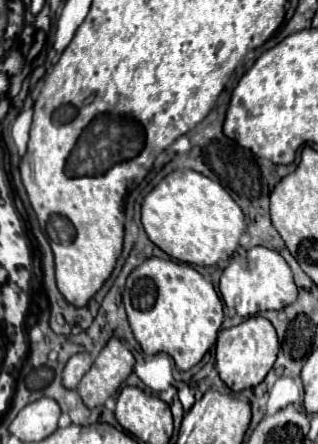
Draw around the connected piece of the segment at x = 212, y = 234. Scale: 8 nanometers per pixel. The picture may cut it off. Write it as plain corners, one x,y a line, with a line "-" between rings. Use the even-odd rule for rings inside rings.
174,170
144,198
142,226
168,256
192,266
214,266
238,248
246,222
240,206
218,182
194,170

